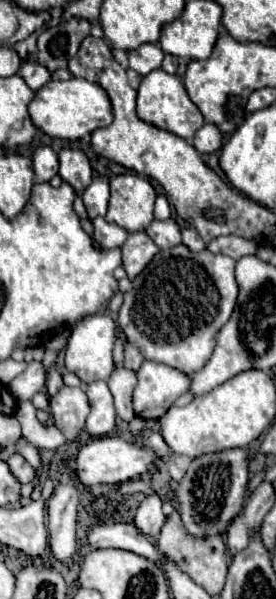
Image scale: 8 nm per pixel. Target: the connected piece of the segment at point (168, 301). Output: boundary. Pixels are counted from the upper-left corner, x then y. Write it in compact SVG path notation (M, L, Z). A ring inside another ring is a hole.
M177 245L159 251L133 279L133 289L125 293L119 309L117 325L147 361L193 375L209 361L217 333L235 309L237 293L235 261L231 257L215 255L209 249L193 253L185 245Z

